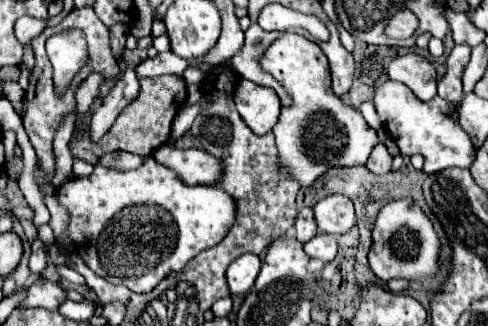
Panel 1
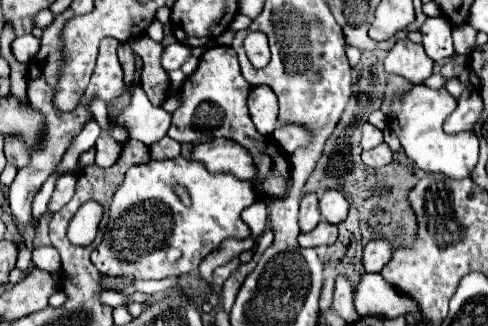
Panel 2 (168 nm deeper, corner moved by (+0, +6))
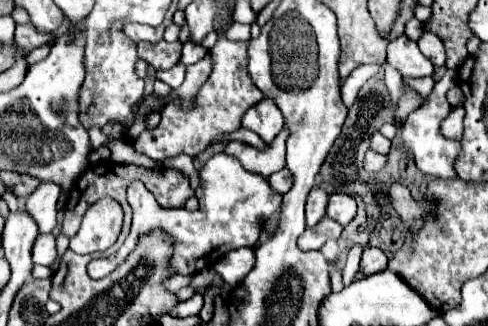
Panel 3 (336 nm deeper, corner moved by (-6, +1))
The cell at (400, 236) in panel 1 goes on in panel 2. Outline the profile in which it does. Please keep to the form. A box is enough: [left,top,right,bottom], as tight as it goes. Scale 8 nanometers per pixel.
[362,240,394,272]

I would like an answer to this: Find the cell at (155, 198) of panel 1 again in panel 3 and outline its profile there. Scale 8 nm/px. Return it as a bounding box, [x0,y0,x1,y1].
[88,153,282,279]

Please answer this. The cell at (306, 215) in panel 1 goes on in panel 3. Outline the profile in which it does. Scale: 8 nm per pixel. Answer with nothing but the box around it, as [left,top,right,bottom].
[306,187,328,227]

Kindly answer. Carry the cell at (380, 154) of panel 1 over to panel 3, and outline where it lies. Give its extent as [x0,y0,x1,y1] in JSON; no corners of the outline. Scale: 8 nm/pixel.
[364,149,388,173]

